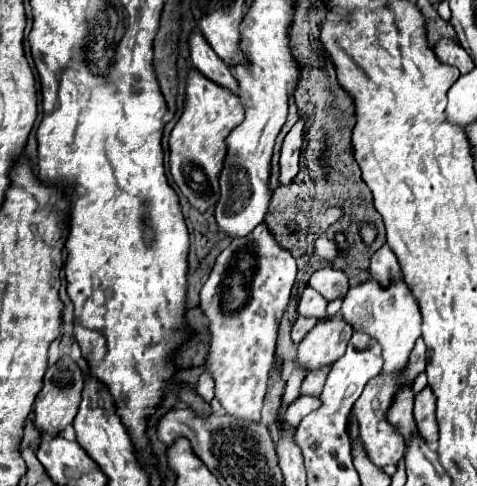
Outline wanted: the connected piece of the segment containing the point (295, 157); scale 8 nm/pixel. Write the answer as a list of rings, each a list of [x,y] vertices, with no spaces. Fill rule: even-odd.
[[[297,120],[297,124],[289,130],[289,134],[285,136],[283,142],[283,150],[281,150],[281,184],[289,184],[293,182],[293,176],[297,176],[299,172],[299,154],[301,154],[301,144],[303,144],[303,126],[305,120]]]

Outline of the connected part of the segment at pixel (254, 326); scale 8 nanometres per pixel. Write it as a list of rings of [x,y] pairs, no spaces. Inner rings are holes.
[[[265,224],[261,228],[255,228],[251,236],[245,236],[245,240],[231,240],[227,250],[223,250],[217,256],[217,262],[209,274],[209,280],[201,288],[201,308],[207,314],[211,322],[211,354],[207,362],[207,370],[215,378],[215,398],[221,402],[227,414],[237,418],[261,418],[261,406],[263,398],[269,386],[269,370],[273,366],[273,354],[275,354],[275,340],[281,316],[287,308],[291,288],[295,282],[295,260],[289,252],[285,252],[273,238],[269,236],[269,230]]]

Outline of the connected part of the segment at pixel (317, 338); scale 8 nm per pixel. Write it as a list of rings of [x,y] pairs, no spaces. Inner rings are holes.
[[[341,314],[319,320],[307,336],[299,342],[297,364],[301,368],[323,368],[343,356],[353,328],[343,320]]]

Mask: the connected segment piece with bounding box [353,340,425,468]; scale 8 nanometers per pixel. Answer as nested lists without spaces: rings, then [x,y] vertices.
[[[417,340],[411,356],[409,356],[409,364],[405,368],[405,372],[399,372],[399,374],[393,374],[393,376],[385,376],[385,374],[379,374],[375,376],[373,380],[369,380],[369,384],[365,386],[363,394],[359,396],[359,400],[355,402],[353,406],[353,414],[359,422],[359,436],[361,436],[361,442],[365,444],[365,450],[371,458],[373,464],[377,464],[379,468],[387,466],[387,464],[397,464],[405,452],[405,442],[403,442],[403,436],[399,434],[399,430],[387,420],[387,412],[393,404],[393,398],[397,396],[399,390],[403,390],[405,386],[413,384],[413,380],[425,370],[425,344],[423,340]]]

